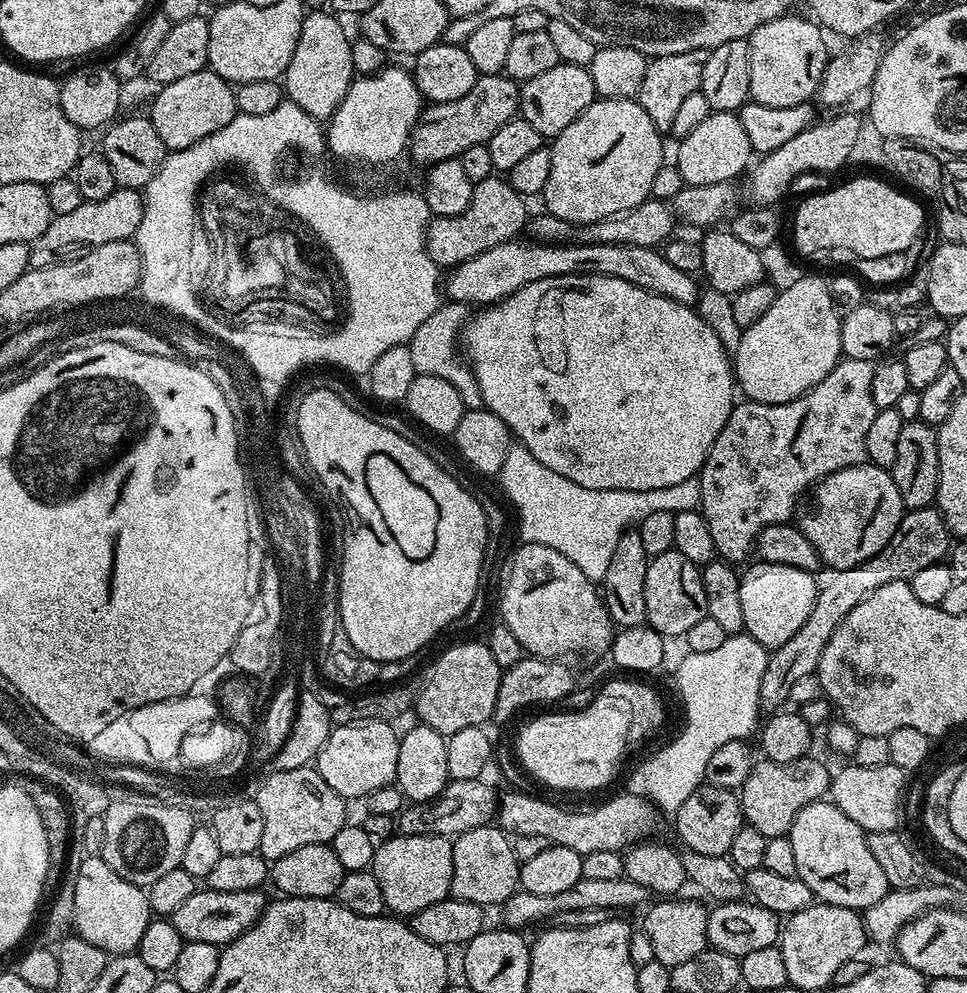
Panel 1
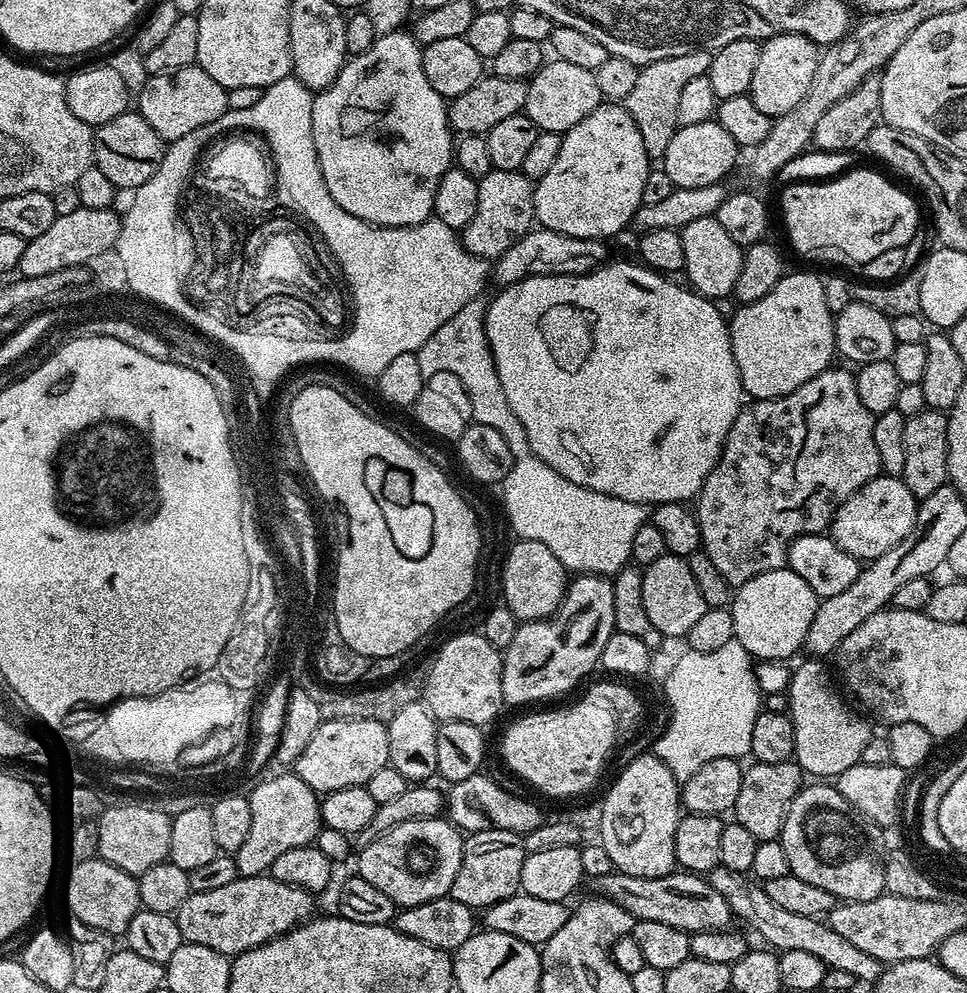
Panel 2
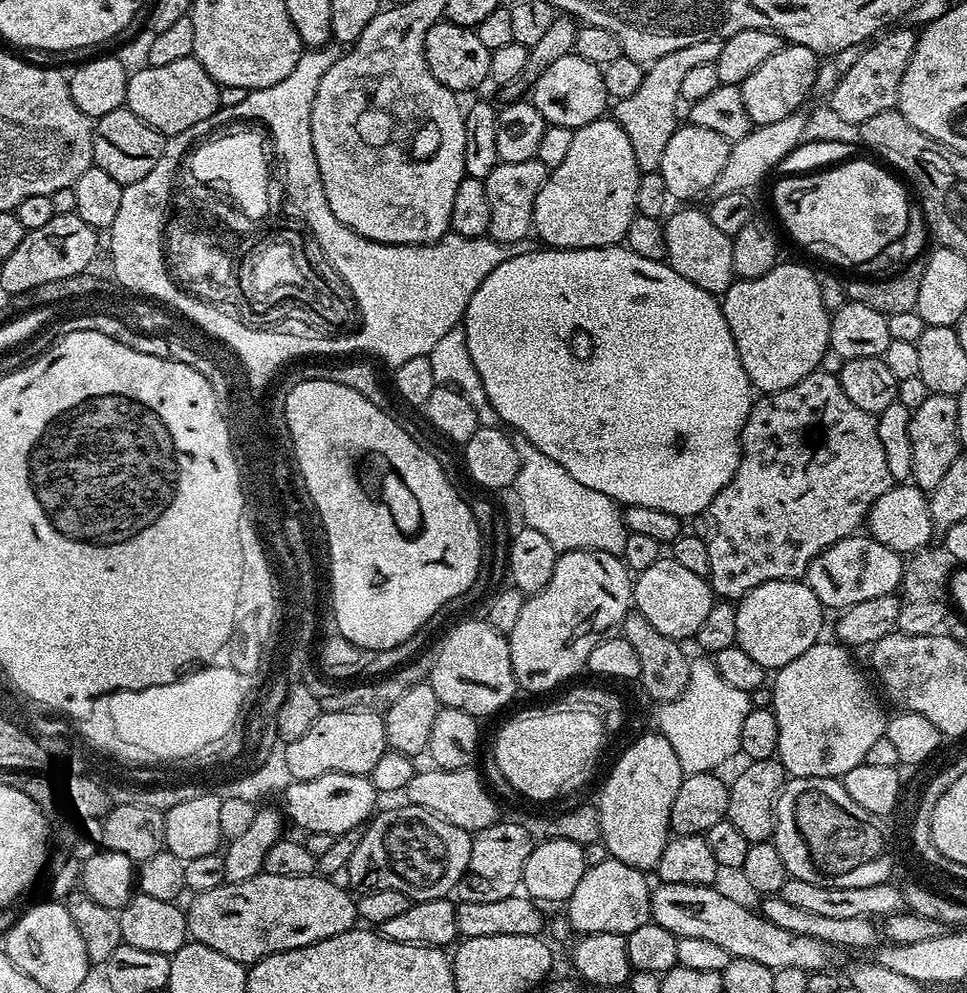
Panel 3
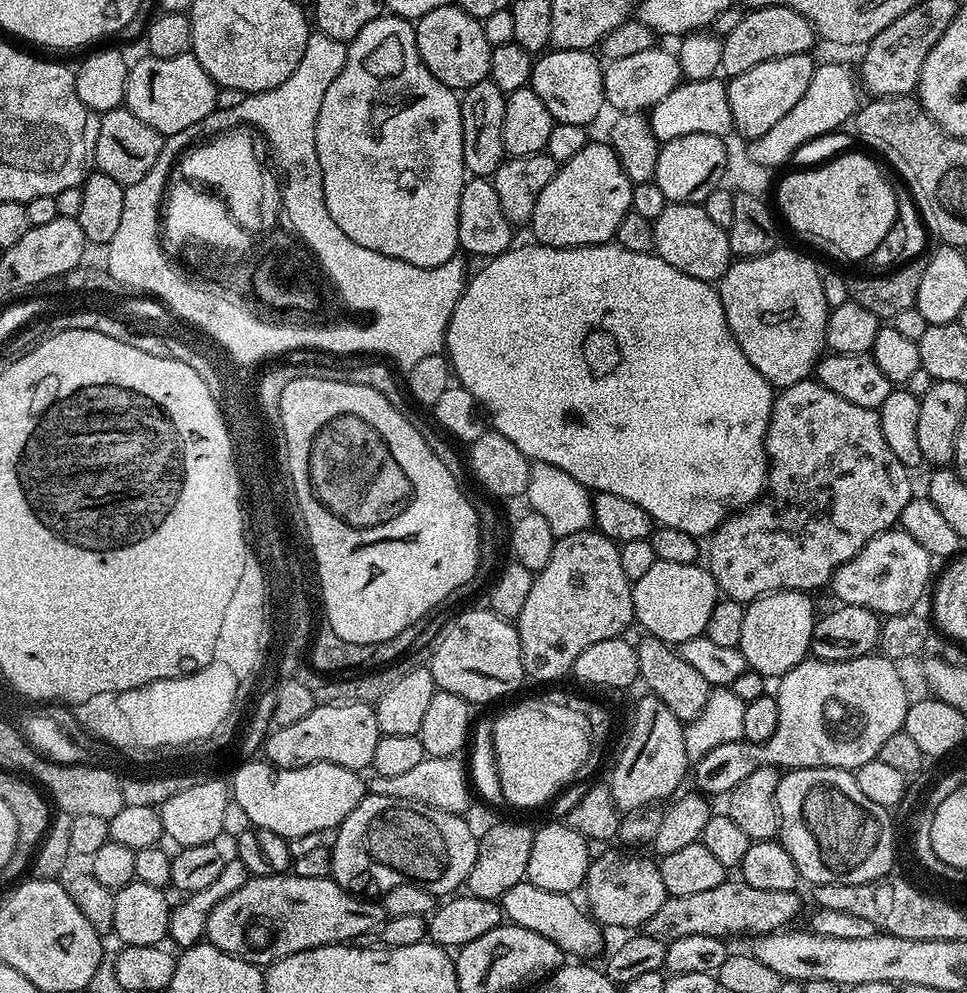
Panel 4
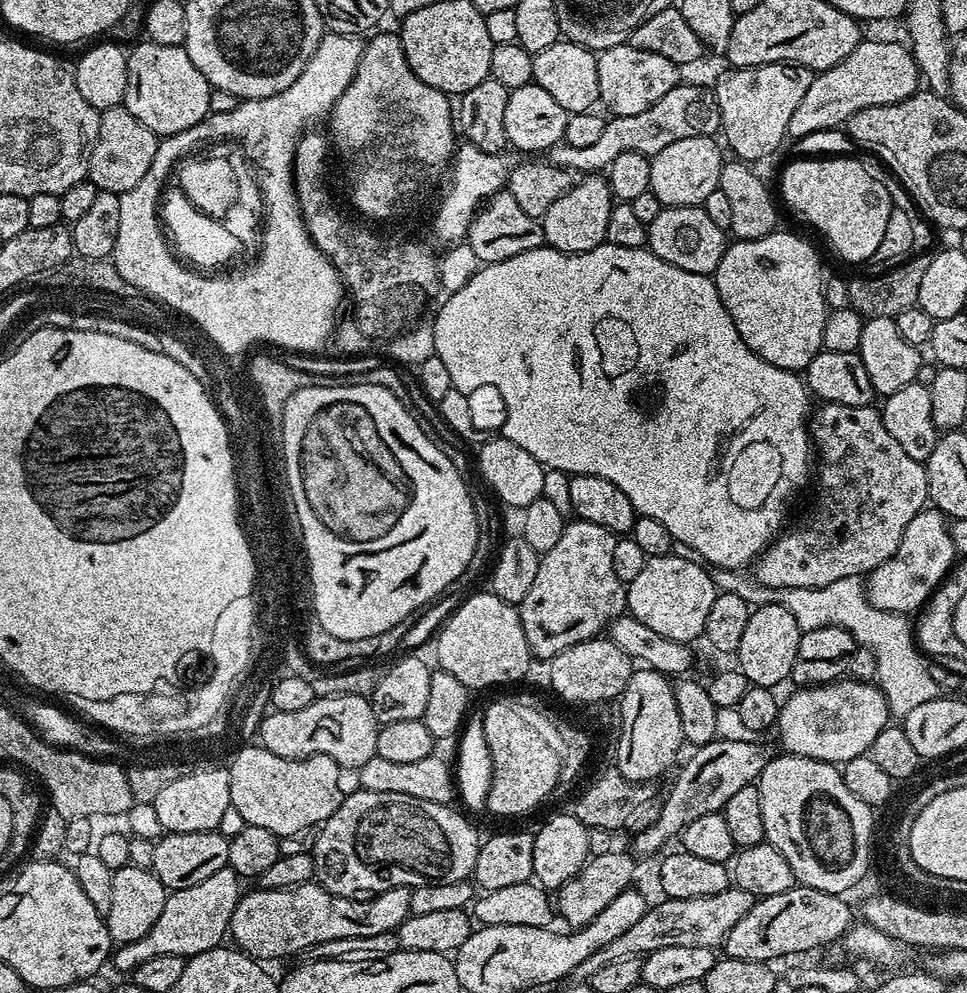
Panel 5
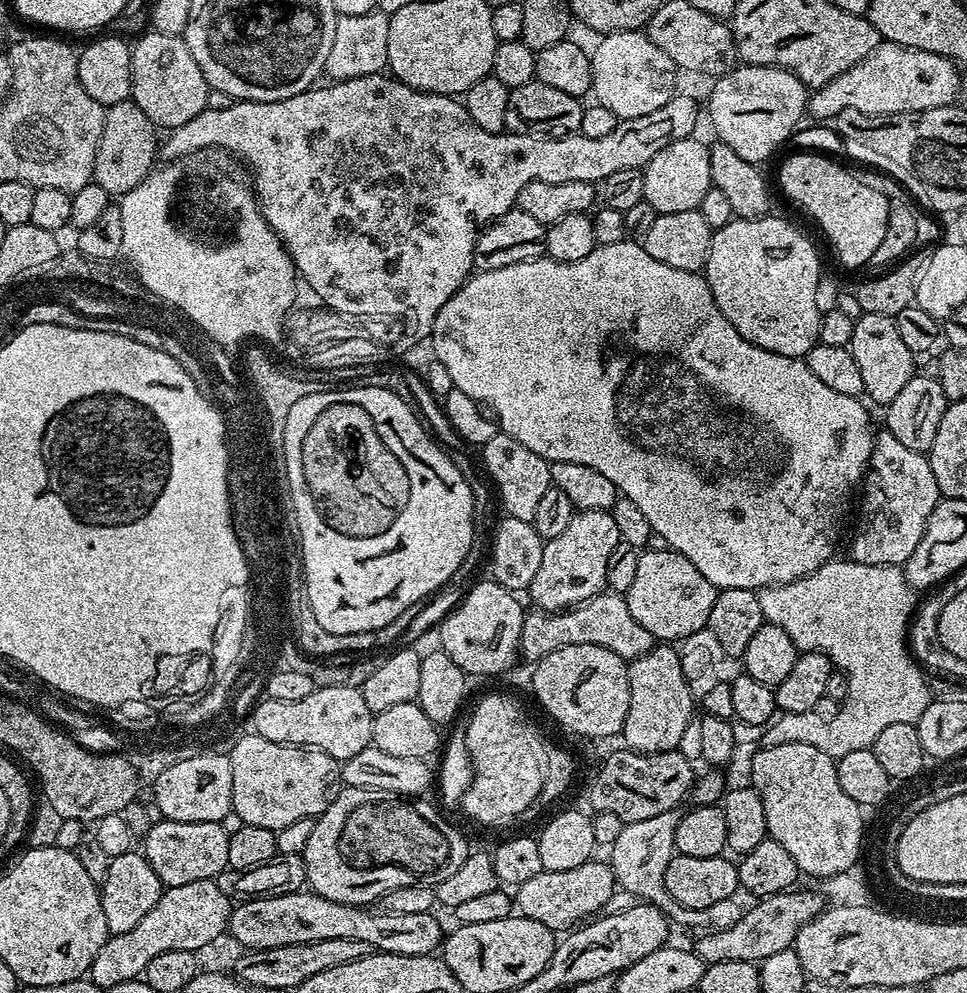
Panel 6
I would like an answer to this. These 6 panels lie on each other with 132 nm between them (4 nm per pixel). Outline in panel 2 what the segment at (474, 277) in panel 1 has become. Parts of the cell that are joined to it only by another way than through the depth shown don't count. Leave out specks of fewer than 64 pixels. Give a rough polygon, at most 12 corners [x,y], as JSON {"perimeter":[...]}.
{"perimeter":[[536,226],[494,261],[507,286],[609,263],[602,240]]}

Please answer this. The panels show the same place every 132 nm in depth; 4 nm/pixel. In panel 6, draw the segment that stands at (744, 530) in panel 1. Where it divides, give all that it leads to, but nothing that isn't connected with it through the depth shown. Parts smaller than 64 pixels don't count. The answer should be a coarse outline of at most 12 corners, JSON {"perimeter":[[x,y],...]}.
{"perimeter":[[875,433],[851,559],[903,566],[942,499],[925,453]]}

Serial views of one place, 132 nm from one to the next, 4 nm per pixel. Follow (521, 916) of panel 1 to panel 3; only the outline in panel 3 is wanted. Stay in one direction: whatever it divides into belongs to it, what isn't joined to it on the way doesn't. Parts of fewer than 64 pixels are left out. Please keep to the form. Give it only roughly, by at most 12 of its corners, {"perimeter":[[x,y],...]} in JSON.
{"perimeter":[[719,887],[652,888],[652,920],[677,938],[809,974],[833,949],[774,926]]}

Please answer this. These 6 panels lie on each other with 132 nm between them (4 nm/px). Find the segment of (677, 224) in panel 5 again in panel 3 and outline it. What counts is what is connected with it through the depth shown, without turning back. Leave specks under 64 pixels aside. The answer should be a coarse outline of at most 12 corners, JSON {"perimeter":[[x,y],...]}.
{"perimeter":[[707,211],[663,221],[666,262],[686,282],[723,294],[736,276],[732,237]]}

